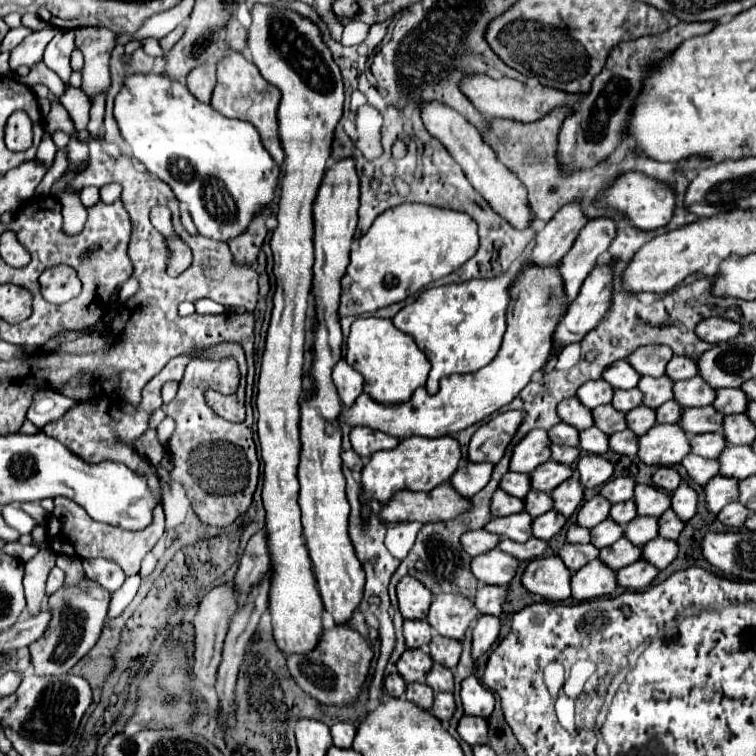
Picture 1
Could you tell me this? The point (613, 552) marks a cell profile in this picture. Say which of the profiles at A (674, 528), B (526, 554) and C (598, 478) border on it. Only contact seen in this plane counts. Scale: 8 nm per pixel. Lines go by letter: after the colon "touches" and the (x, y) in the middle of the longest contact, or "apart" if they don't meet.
A: apart
B: apart
C: apart

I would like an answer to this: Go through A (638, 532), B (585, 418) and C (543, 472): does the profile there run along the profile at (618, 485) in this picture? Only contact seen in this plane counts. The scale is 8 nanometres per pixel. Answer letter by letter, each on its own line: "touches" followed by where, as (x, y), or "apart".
A: apart
B: apart
C: apart

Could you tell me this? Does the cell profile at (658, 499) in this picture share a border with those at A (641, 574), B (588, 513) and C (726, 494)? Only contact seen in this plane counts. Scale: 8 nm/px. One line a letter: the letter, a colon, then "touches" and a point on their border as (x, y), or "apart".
A: apart
B: apart
C: apart

